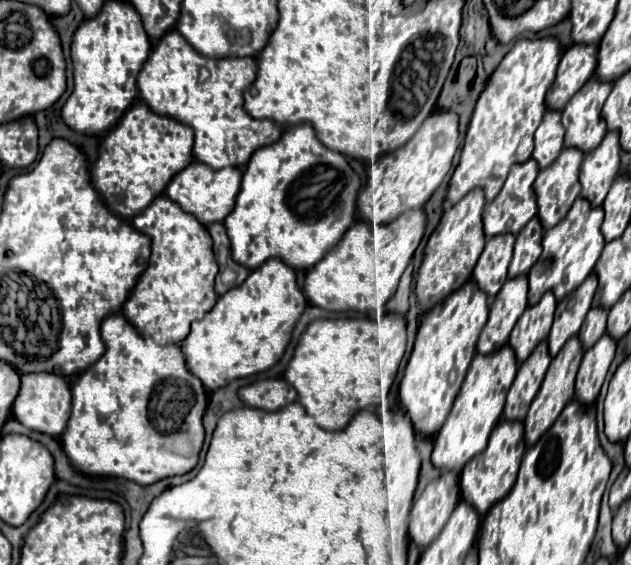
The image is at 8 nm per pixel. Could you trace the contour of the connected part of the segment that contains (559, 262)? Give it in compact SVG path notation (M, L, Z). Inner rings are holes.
M578 197L574 205L570 207L570 211L566 213L566 217L552 229L546 229L542 239L542 255L528 271L528 281L530 281L528 303L530 305L536 305L536 301L540 301L540 297L546 291L552 291L556 299L562 299L566 293L576 289L592 273L600 257L600 251L604 249L604 243L606 243L600 233L602 219L604 219L602 207L592 207L584 197Z

